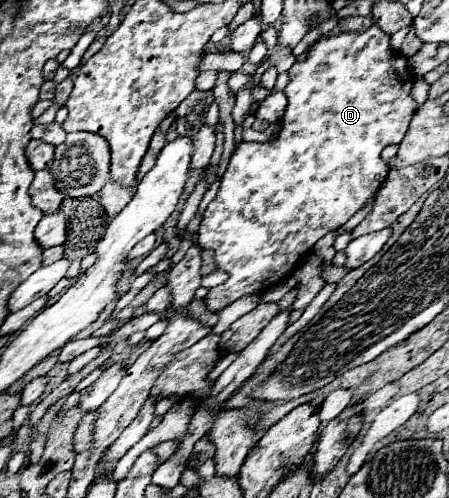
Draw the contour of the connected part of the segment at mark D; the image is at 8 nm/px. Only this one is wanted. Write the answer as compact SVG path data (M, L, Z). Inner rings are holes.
M371 26L365 32L351 32L351 34L339 34L339 36L329 36L329 38L321 38L317 44L313 44L313 48L309 50L309 56L305 60L297 60L291 68L289 68L289 84L285 88L285 96L287 96L287 110L285 116L281 120L281 130L277 136L277 142L273 144L257 144L257 142L241 142L239 148L233 152L227 172L223 174L223 182L219 188L219 194L215 196L215 200L207 206L201 228L199 228L199 238L197 242L205 248L211 248L215 252L215 262L217 266L229 274L227 282L221 286L215 286L209 290L209 294L205 296L209 310L221 310L227 304L231 304L233 300L245 296L245 294L253 294L253 292L261 292L271 288L275 282L279 282L281 278L285 278L293 266L297 266L307 252L313 248L313 244L325 236L329 230L335 230L339 226L343 226L383 184L389 168L381 158L381 150L389 144L399 144L409 128L409 122L417 110L417 104L411 98L411 86L415 82L413 74L407 70L407 60L403 56L399 56L399 52L389 48L389 38L383 30L379 30L379 26Z

